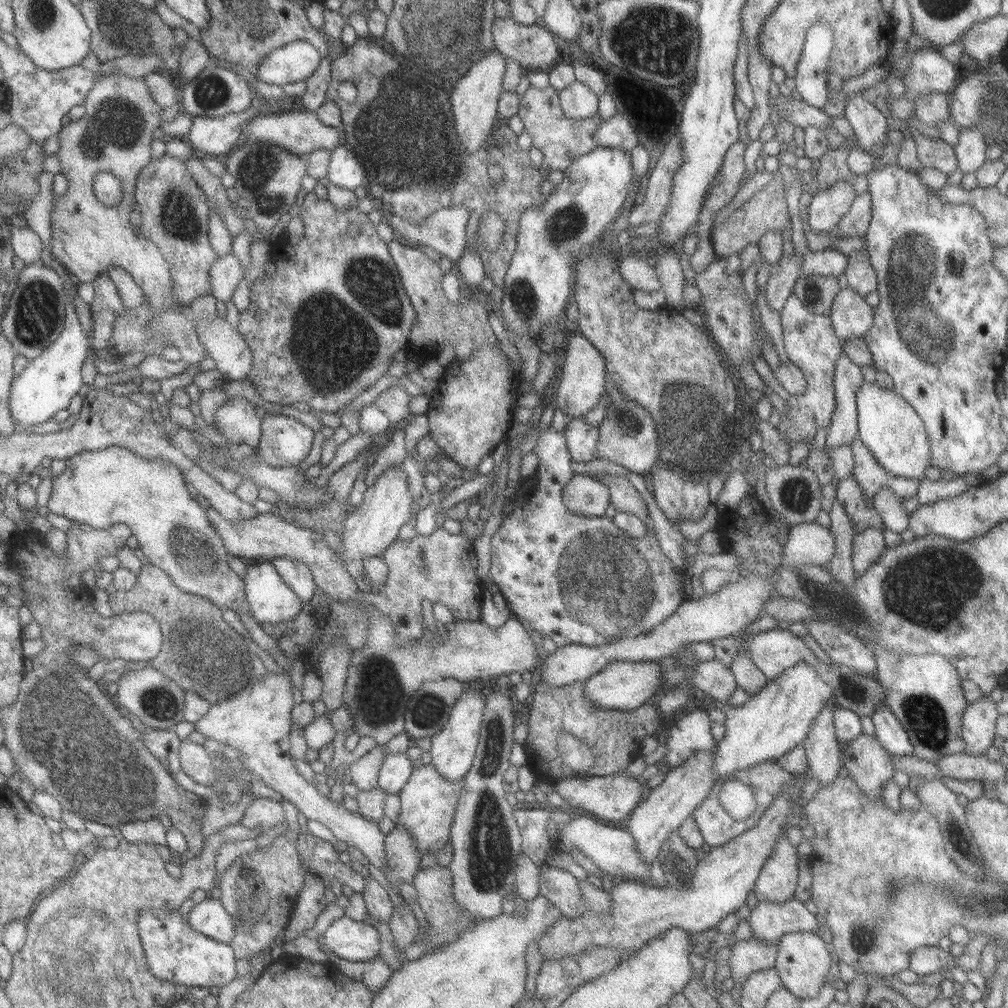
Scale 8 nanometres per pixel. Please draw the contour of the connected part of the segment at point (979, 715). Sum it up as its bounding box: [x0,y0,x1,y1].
[960,696,999,756]

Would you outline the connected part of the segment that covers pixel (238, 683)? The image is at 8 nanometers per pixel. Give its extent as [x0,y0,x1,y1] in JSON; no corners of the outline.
[109,561,255,705]

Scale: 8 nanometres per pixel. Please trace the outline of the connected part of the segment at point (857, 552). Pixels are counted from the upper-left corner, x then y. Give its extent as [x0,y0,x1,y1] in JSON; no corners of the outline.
[851,528,885,574]

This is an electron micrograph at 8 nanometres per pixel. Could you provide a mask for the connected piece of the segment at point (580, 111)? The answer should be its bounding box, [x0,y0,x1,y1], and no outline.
[560,81,598,119]

